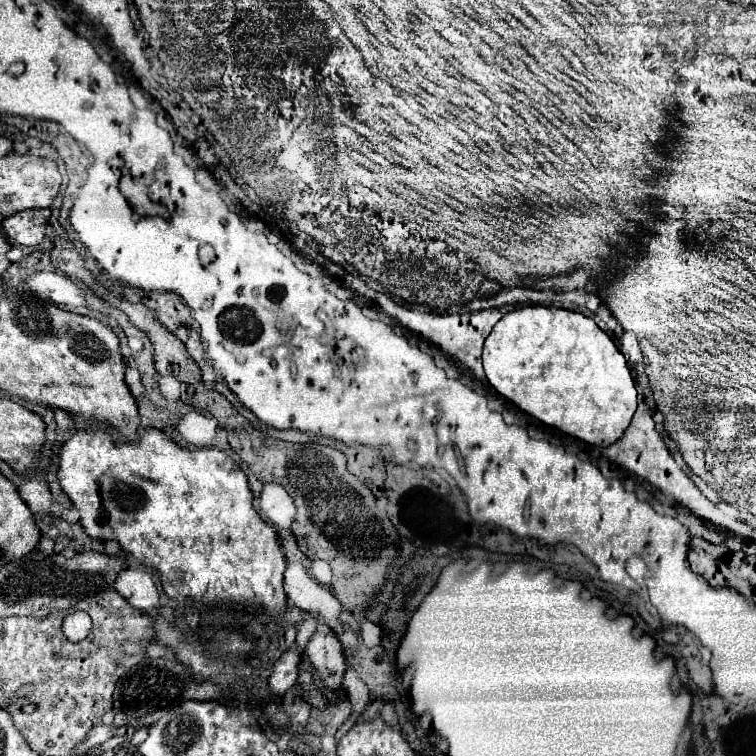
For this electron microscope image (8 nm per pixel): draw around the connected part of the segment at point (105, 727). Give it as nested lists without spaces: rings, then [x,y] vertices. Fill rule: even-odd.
[[[99,724],[99,726],[93,726],[91,732],[89,732],[89,736],[85,738],[85,742],[81,744],[81,750],[85,752],[85,750],[89,750],[89,748],[93,748],[93,746],[103,744],[105,740],[113,738],[115,732],[117,732],[117,726],[113,726],[113,724]]]

